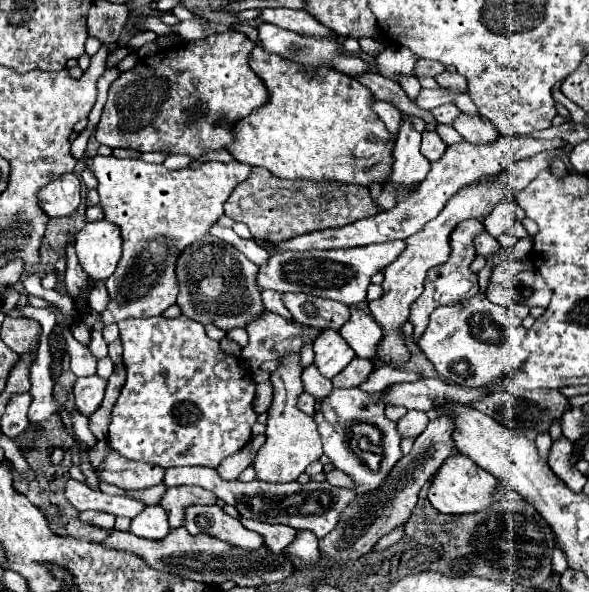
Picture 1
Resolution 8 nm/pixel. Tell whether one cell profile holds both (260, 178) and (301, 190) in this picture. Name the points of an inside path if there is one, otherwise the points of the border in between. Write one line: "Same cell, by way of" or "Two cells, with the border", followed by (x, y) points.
Same cell, by way of (284, 185)

